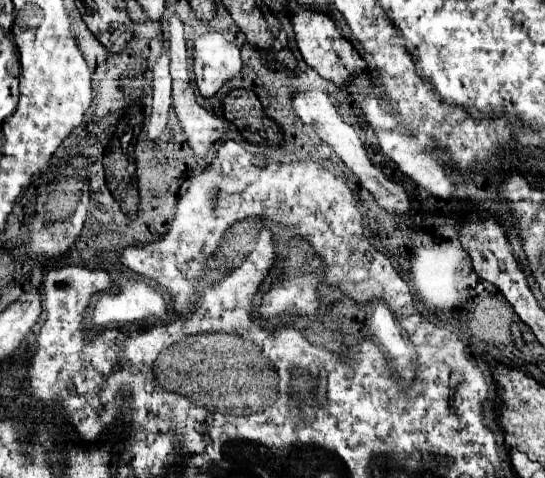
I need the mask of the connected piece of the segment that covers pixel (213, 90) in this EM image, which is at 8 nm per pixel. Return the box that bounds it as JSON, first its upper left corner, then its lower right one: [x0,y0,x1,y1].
[193,32,243,98]

